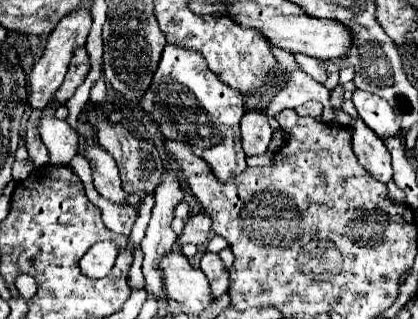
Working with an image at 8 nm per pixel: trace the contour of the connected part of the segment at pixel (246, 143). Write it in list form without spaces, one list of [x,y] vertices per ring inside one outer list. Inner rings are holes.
[[[265,108],[249,110],[241,120],[241,134],[243,134],[243,148],[247,156],[265,154],[271,142],[273,130],[269,126],[269,118]]]

